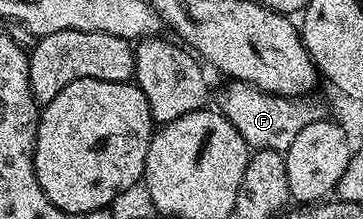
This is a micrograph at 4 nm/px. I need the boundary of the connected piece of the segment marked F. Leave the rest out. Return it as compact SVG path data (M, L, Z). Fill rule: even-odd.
M226 81L218 95L216 107L224 117L228 117L228 121L232 121L232 125L236 125L236 133L244 137L250 148L285 153L288 145L292 145L292 140L299 135L300 129L304 129L304 125L312 125L312 121L327 118L325 105L320 100L313 99L307 101L302 97L273 95L250 83ZM310 101L311 103L306 103Z

